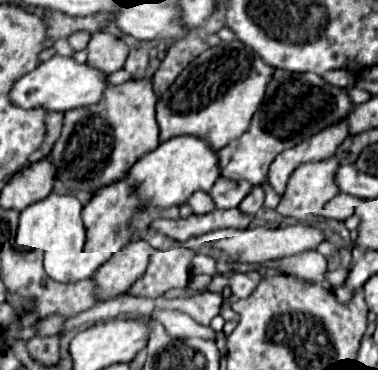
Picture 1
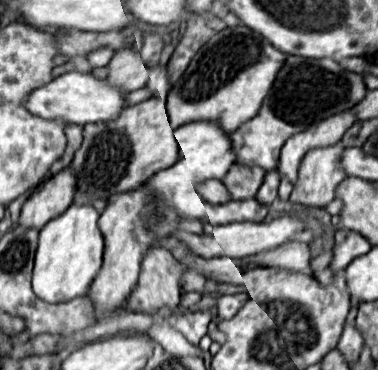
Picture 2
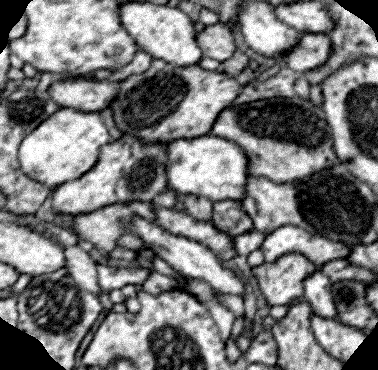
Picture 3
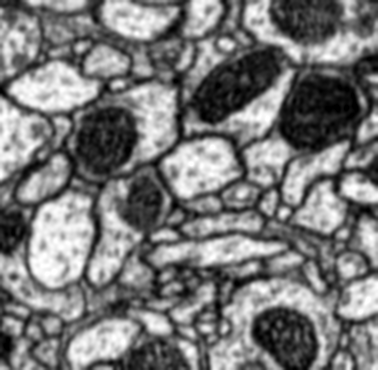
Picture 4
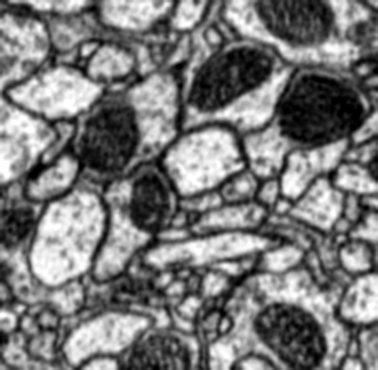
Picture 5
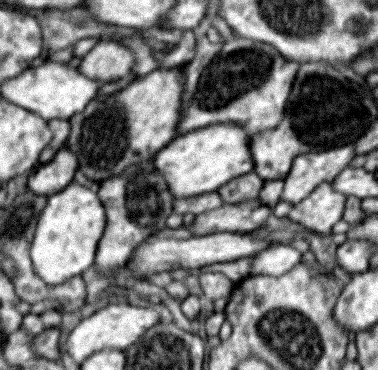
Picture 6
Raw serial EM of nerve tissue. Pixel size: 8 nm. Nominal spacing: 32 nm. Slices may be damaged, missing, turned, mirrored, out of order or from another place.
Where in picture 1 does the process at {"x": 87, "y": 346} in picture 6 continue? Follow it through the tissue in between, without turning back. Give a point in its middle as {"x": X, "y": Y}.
{"x": 99, "y": 348}

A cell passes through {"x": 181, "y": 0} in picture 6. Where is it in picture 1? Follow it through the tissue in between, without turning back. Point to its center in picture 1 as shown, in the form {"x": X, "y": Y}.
{"x": 201, "y": 1}

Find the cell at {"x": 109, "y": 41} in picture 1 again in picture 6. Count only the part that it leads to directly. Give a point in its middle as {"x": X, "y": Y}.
{"x": 107, "y": 62}

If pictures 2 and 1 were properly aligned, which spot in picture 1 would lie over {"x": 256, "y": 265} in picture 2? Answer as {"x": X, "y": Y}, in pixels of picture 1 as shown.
{"x": 273, "y": 271}

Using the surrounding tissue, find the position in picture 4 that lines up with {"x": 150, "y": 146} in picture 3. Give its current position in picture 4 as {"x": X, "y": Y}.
{"x": 135, "y": 177}

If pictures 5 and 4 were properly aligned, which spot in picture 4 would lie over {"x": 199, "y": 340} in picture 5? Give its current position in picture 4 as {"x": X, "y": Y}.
{"x": 198, "y": 345}

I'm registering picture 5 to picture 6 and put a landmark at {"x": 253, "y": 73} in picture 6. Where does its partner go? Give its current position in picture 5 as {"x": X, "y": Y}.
{"x": 250, "y": 74}

